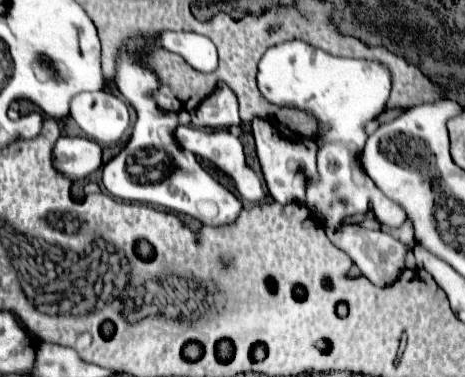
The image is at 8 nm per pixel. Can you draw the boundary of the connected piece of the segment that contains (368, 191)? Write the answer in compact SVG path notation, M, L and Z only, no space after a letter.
M291 39L291 41L283 41L279 45L273 45L261 57L257 85L259 85L261 95L269 103L273 103L277 107L303 109L307 115L317 119L315 141L321 141L319 151L317 151L317 169L319 169L321 179L317 183L307 181L307 205L315 215L319 215L325 221L325 225L339 227L345 217L365 215L365 213L373 213L381 225L399 227L405 223L407 215L405 215L403 207L399 207L399 203L395 203L393 199L387 199L375 187L375 183L367 177L367 173L361 169L361 163L359 163L359 155L369 137L365 131L365 125L375 121L385 111L385 105L391 95L391 77L389 77L387 67L383 67L381 63L375 63L375 61L365 61L365 59L335 57L323 49L309 45L307 41Z

